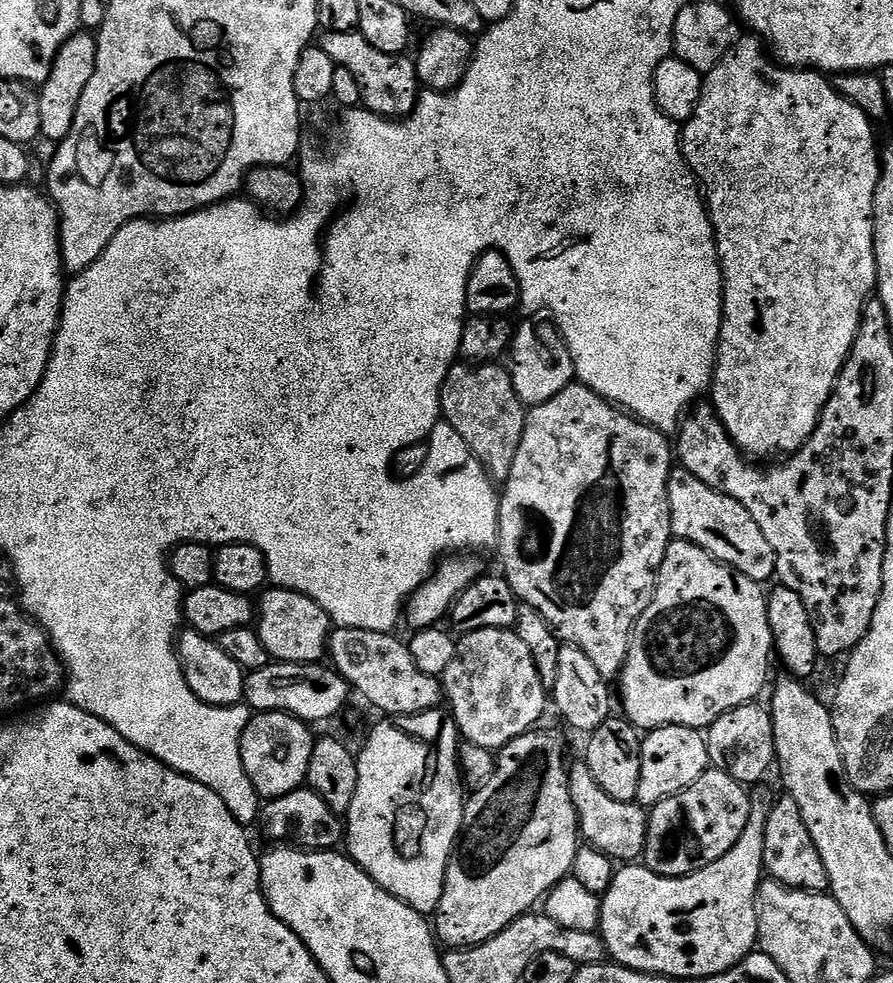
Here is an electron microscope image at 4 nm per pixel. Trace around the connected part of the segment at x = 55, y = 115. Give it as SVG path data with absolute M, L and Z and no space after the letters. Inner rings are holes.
M80 30L68 37L64 45L56 51L52 59L52 69L46 82L38 92L39 118L41 119L40 136L43 139L59 142L70 134L74 114L78 110L78 102L82 98L82 90L86 90L86 82L94 74L96 65L96 36L91 31Z

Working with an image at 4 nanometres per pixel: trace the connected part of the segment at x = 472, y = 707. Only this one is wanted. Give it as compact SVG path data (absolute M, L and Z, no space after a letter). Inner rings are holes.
M512 628L463 633L456 641L454 662L446 666L442 683L457 733L467 743L489 750L505 748L514 738L533 731L544 716L544 707L550 704L549 689L538 678L530 649Z

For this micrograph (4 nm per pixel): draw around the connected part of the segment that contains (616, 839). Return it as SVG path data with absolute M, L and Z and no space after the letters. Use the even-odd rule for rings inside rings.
M583 762L573 763L569 767L568 789L574 802L578 831L587 847L596 848L613 862L636 862L643 857L649 814L645 805L639 802L618 802L618 798L610 798L610 794L606 794L606 790L602 790L602 786L594 782L590 766Z

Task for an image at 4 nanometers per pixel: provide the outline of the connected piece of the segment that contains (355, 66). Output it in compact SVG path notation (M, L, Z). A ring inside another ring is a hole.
M359 31L324 32L319 37L318 46L334 58L336 67L350 70L362 90L362 104L368 111L389 118L409 116L416 108L418 93L422 85L416 79L416 65L407 55L382 54L375 46L370 46ZM321 39L321 40L320 40ZM408 59L408 60L407 60Z

